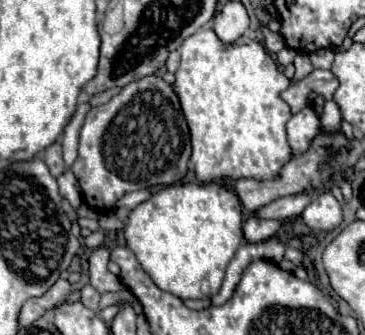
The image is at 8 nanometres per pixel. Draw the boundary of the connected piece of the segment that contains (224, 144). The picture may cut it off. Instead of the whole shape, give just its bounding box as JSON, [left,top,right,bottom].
[173,26,291,182]

